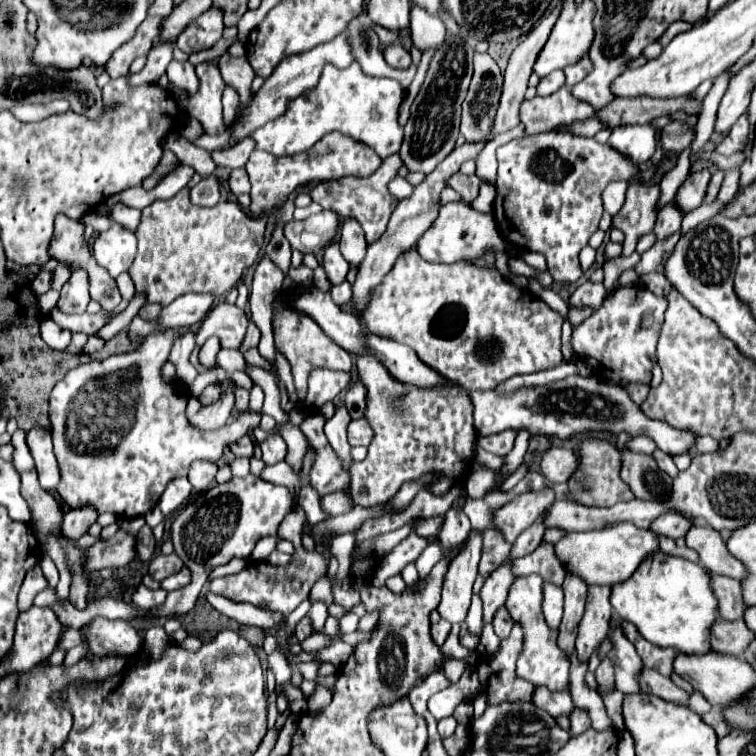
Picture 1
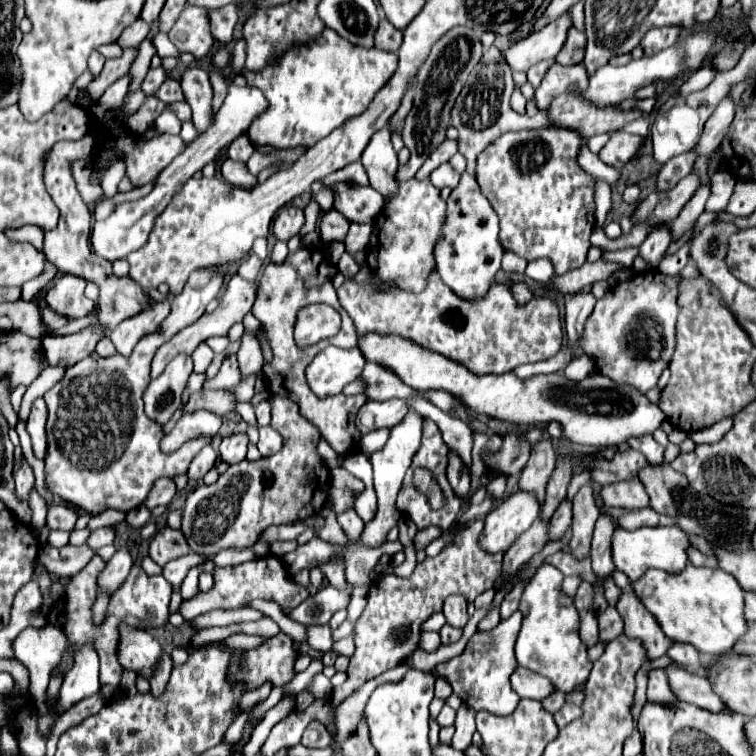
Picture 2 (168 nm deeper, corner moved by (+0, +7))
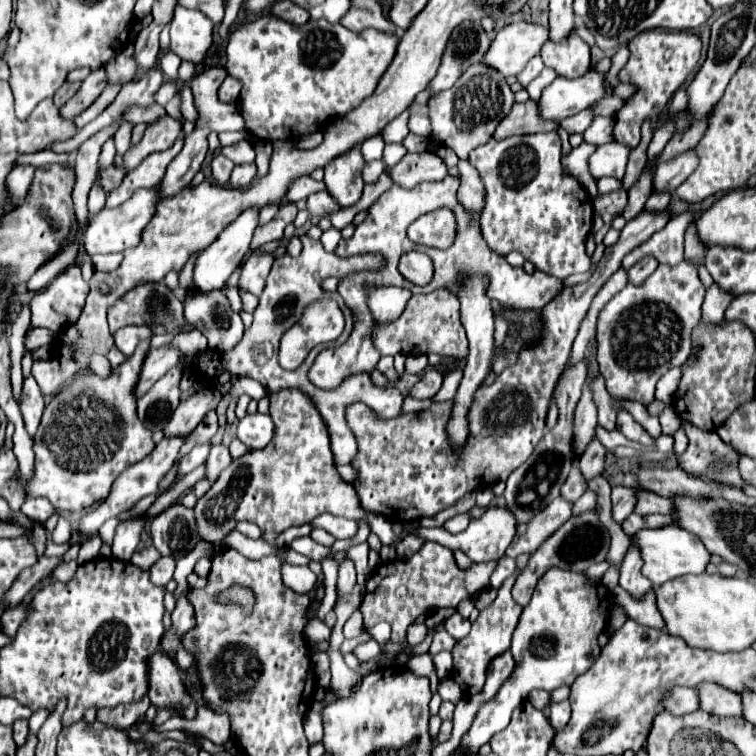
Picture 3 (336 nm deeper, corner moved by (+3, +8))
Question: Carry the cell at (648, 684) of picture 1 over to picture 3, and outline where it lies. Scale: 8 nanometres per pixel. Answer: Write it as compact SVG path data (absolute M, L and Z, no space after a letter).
M698 686L702 710L716 714L720 718L728 716L742 716L742 696L734 694L732 690L722 690L722 686Z

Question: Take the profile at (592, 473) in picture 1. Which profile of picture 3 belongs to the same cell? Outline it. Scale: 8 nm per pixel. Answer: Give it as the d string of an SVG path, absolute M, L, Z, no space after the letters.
M642 490L638 496L638 506L634 508L636 514L648 516L648 514L664 514L664 516L674 516L676 508L670 498L662 498L650 490Z

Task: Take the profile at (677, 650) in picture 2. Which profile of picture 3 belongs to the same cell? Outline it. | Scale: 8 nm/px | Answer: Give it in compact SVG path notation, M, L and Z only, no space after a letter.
M620 586L614 588L614 598L616 598L616 604L620 604L626 614L644 624L644 626L654 626L654 628L664 628L664 618L662 614L658 612L658 606L656 606L656 590L648 590L640 600L630 596L628 592L624 592Z

